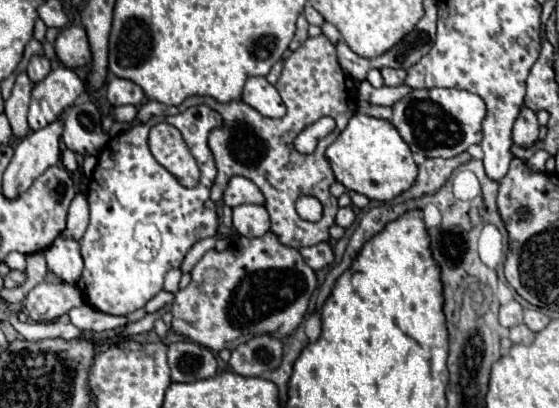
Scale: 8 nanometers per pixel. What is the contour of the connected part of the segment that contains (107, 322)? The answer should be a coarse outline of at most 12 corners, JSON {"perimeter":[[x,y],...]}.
{"perimeter":[[80,306],[68,312],[70,322],[88,332],[128,324],[124,316],[110,316]]}

